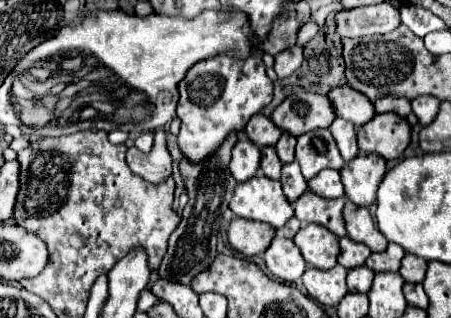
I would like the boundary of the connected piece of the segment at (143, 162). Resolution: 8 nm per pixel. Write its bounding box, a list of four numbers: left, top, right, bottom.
[127,129,171,183]

